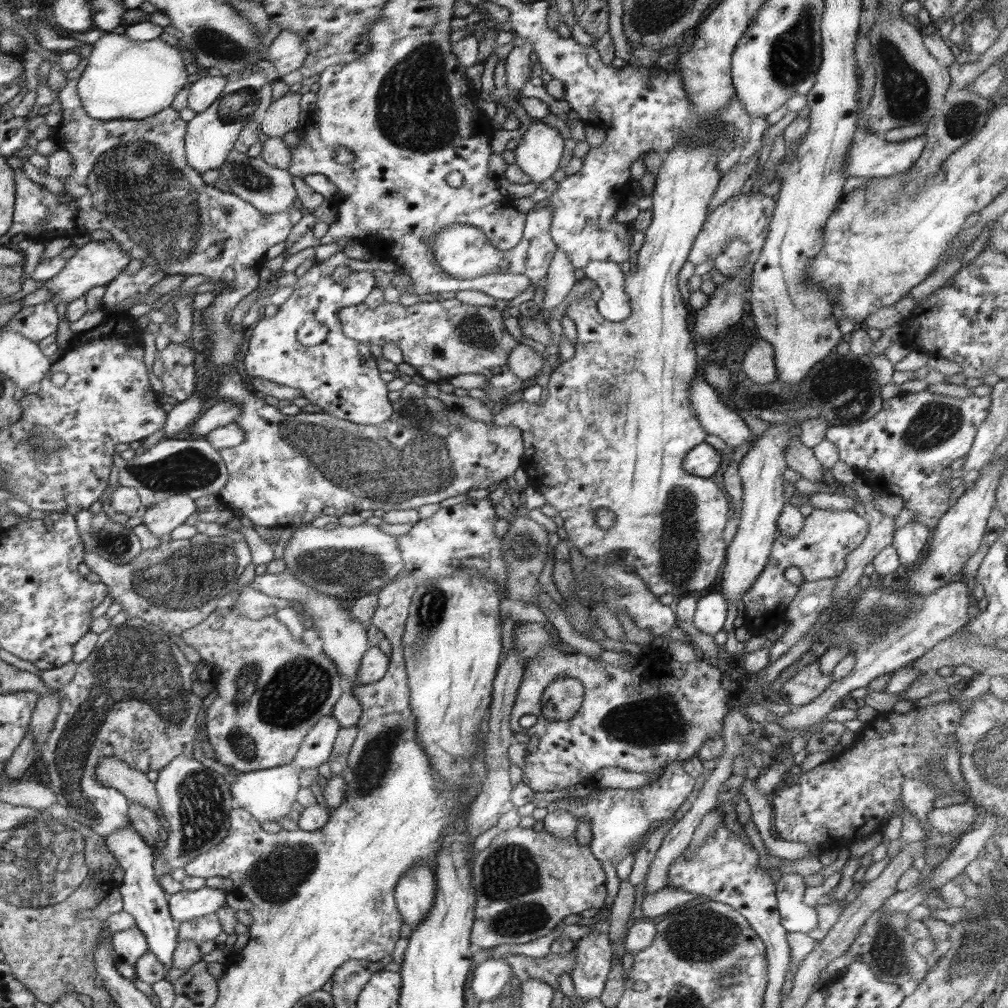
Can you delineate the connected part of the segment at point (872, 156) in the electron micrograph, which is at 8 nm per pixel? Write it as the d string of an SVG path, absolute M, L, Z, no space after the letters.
M856 129L854 137L852 137L852 145L848 149L846 157L845 175L863 176L864 178L888 177L899 172L909 170L913 164L920 158L922 151L926 146L926 136L918 136L914 140L906 140L899 142L889 142L882 138L882 135L868 134L866 130Z

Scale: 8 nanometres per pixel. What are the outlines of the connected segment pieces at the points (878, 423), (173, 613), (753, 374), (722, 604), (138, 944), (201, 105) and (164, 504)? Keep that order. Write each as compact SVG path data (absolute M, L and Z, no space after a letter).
M926 390L914 394L898 395L885 399L880 412L870 420L860 424L829 426L825 438L833 442L839 452L839 460L852 466L855 474L862 478L874 491L899 496L903 500L903 508L915 512L913 522L918 522L934 530L938 521L950 508L948 500L952 489L947 486L947 480L941 477L942 470L952 462L968 454L973 445L978 427L989 415L990 396L967 396L952 398Z
M224 532L212 536L197 533L188 540L171 540L167 544L160 542L154 549L140 553L136 559L124 566L114 562L96 552L86 552L86 564L91 572L100 577L100 582L109 586L109 594L113 596L112 602L118 602L125 612L126 618L140 618L149 624L157 625L172 634L181 634L198 624L205 623L210 615L218 611L218 604L222 604L223 596L230 596L237 581L248 564L252 563L249 546L245 542L234 542L224 537Z
M756 340L754 346L750 346L744 354L742 370L756 384L776 381L777 372L773 358L774 348L766 340Z
M712 592L704 598L698 598L694 626L700 632L715 636L723 629L728 613L728 602L725 596Z
M138 927L112 933L111 943L118 959L131 965L136 964L137 960L149 951L146 936Z
M203 72L202 78L190 84L188 94L188 108L200 114L214 103L221 100L222 92L226 87L226 78L222 76L210 76Z
M176 494L148 508L142 516L143 524L160 539L163 534L170 534L174 528L184 524L186 518L196 511L194 498L187 494Z

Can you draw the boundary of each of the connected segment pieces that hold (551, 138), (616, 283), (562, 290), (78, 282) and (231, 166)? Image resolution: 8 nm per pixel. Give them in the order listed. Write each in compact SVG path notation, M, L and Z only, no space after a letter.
M534 122L518 140L519 144L514 150L518 166L531 178L531 182L541 184L551 178L552 174L560 167L560 160L564 154L564 138L559 131L544 122Z
M594 260L584 265L585 277L596 282L596 287L602 291L602 296L597 302L597 309L602 318L610 322L622 322L631 315L631 298L625 289L625 275L620 269L621 264L608 260Z
M556 249L549 262L544 290L544 307L540 308L539 313L550 312L550 309L566 298L577 280L574 271L575 266L570 262L567 252Z
M114 238L108 240L91 240L80 247L74 256L67 259L66 266L50 280L44 280L43 286L54 292L54 296L49 300L53 303L72 302L76 298L80 298L94 286L106 286L115 279L133 258L126 252L122 245Z
M235 149L228 154L225 164L218 169L229 182L230 190L237 193L237 196L244 201L256 206L261 212L278 214L278 212L286 212L288 208L294 208L297 192L293 185L293 173L289 170L271 165L260 156L250 157Z

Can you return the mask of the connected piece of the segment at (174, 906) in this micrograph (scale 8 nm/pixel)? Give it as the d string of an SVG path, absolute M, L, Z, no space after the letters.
M202 887L200 890L181 890L179 893L169 895L169 908L174 920L179 923L193 918L204 917L222 908L226 904L228 892Z

